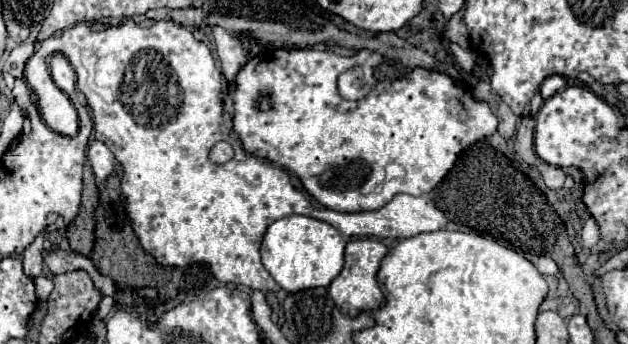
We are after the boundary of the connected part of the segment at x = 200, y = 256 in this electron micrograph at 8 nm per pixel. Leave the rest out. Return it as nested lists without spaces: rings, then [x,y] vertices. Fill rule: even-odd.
[[[133,19],[119,23],[103,31],[91,31],[87,23],[77,23],[65,29],[59,37],[45,39],[36,53],[27,61],[24,78],[35,95],[39,95],[37,105],[43,115],[43,121],[61,135],[77,133],[77,111],[71,99],[53,83],[49,67],[44,72],[44,59],[61,53],[69,59],[71,67],[77,73],[77,89],[87,97],[87,103],[93,113],[95,137],[105,141],[113,149],[115,159],[123,165],[121,191],[127,197],[127,211],[133,223],[135,235],[139,237],[145,251],[149,251],[157,263],[169,267],[185,267],[191,263],[207,263],[213,269],[213,275],[221,283],[247,285],[257,291],[279,291],[279,285],[263,267],[259,257],[259,245],[267,227],[287,215],[307,215],[319,221],[325,221],[339,229],[345,237],[415,237],[419,233],[429,233],[443,229],[447,217],[435,207],[431,197],[419,195],[395,195],[387,205],[377,211],[363,213],[339,213],[325,207],[311,207],[307,195],[293,187],[291,175],[271,163],[265,163],[251,153],[245,153],[239,139],[223,123],[223,77],[215,65],[213,53],[203,41],[197,41],[193,33],[173,23],[171,19],[155,21],[151,27],[139,27]],[[217,141],[229,141],[235,149],[235,157],[225,165],[215,165],[209,161],[209,149]]]

